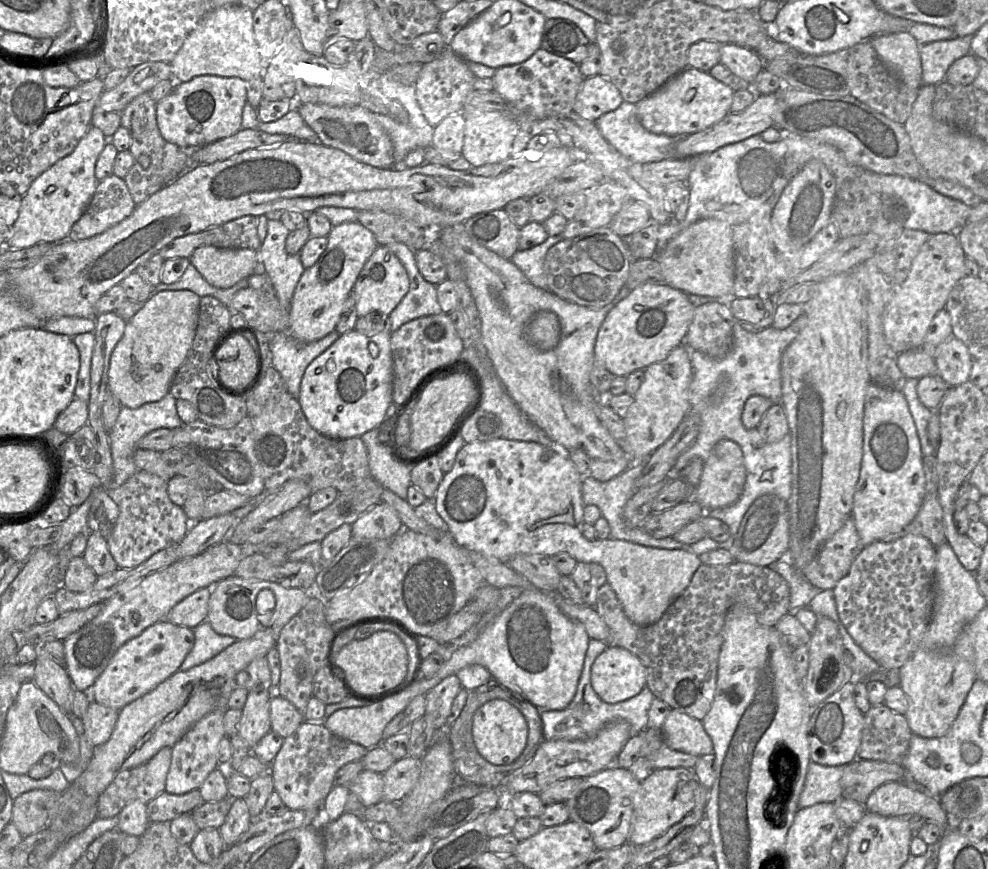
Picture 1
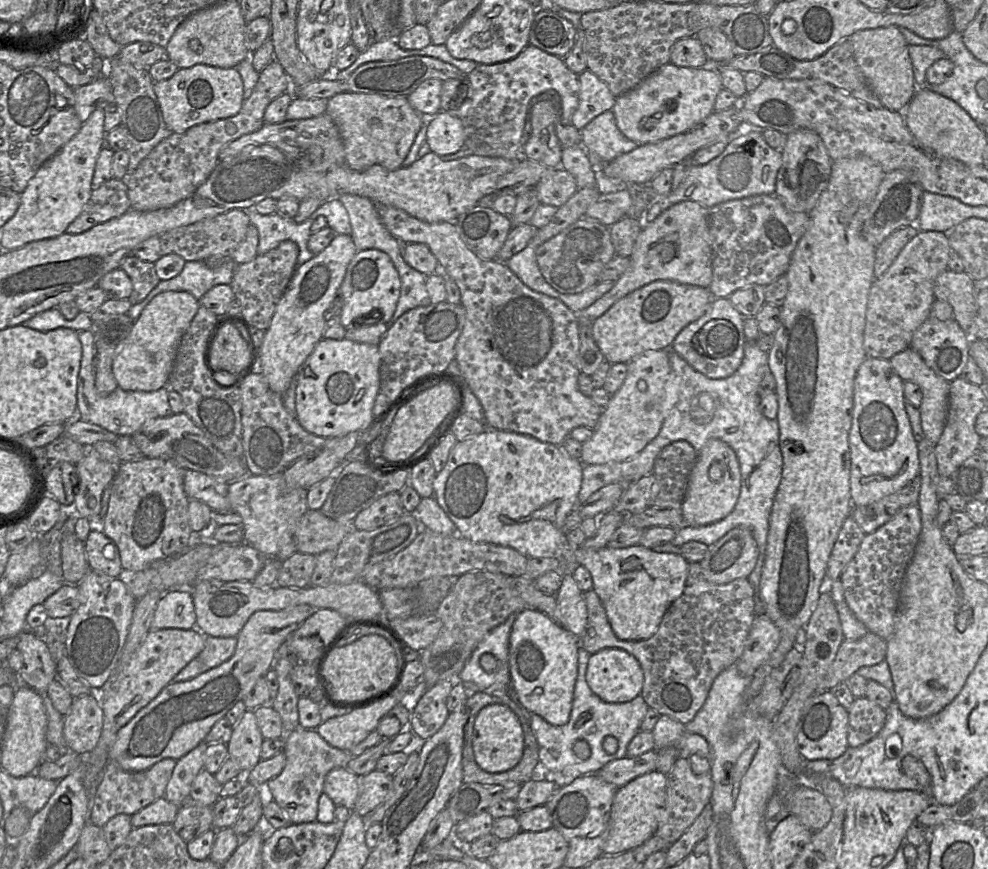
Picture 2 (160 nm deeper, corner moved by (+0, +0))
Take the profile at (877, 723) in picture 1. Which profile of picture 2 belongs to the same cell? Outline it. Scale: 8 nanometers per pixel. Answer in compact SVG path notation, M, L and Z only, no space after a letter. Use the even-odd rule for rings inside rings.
M866 697L855 698L848 709L848 745L859 747L879 734L886 721L886 710Z

